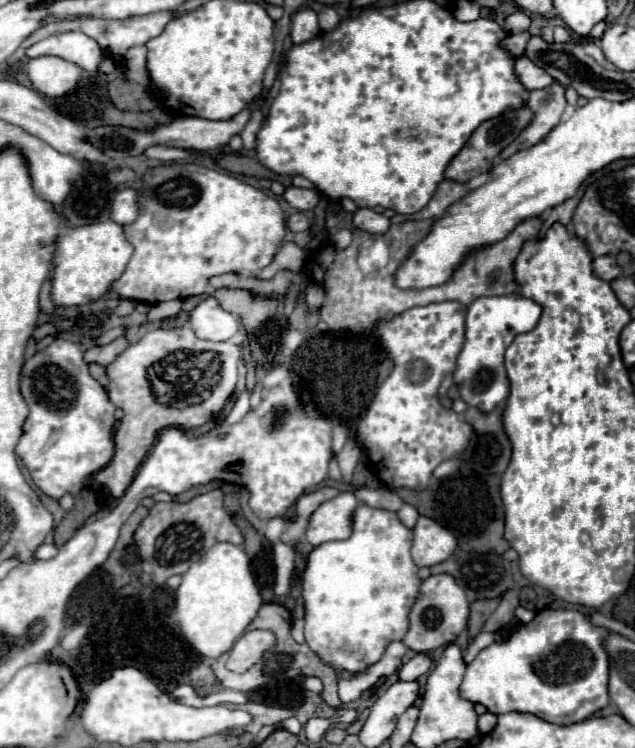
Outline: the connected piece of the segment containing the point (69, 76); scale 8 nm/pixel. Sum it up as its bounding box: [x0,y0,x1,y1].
[25,56,81,98]

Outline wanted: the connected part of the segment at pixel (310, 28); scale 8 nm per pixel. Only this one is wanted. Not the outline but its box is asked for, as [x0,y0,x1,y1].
[291,10,319,44]

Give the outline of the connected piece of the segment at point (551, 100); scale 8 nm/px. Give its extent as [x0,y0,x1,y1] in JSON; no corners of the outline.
[499,82,567,160]

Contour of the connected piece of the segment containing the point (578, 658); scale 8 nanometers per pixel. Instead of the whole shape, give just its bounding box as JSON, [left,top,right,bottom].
[459,608,609,724]

